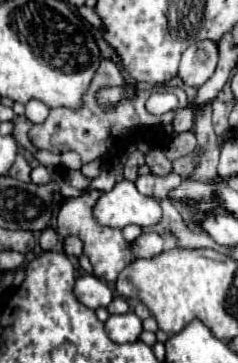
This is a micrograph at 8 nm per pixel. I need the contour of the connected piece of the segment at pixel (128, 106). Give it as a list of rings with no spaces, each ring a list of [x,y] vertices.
[[[102,58],[98,72],[94,74],[94,80],[86,92],[86,96],[82,96],[82,108],[80,110],[70,110],[70,108],[54,108],[50,110],[50,116],[40,124],[40,126],[32,126],[28,136],[30,142],[40,148],[40,150],[50,150],[50,152],[66,152],[66,150],[74,150],[80,154],[82,164],[88,164],[96,158],[100,160],[112,160],[116,156],[120,156],[126,146],[138,138],[150,138],[152,136],[152,126],[154,126],[154,142],[156,146],[162,146],[164,142],[170,142],[174,138],[174,130],[172,130],[172,120],[174,120],[174,112],[160,116],[160,118],[152,118],[152,114],[144,108],[148,96],[152,94],[152,90],[138,90],[138,96],[132,100],[124,100],[120,104],[120,108],[116,110],[102,110],[96,104],[96,90],[102,86],[116,86],[116,84],[124,84],[122,74],[118,72],[118,66],[108,60]]]

